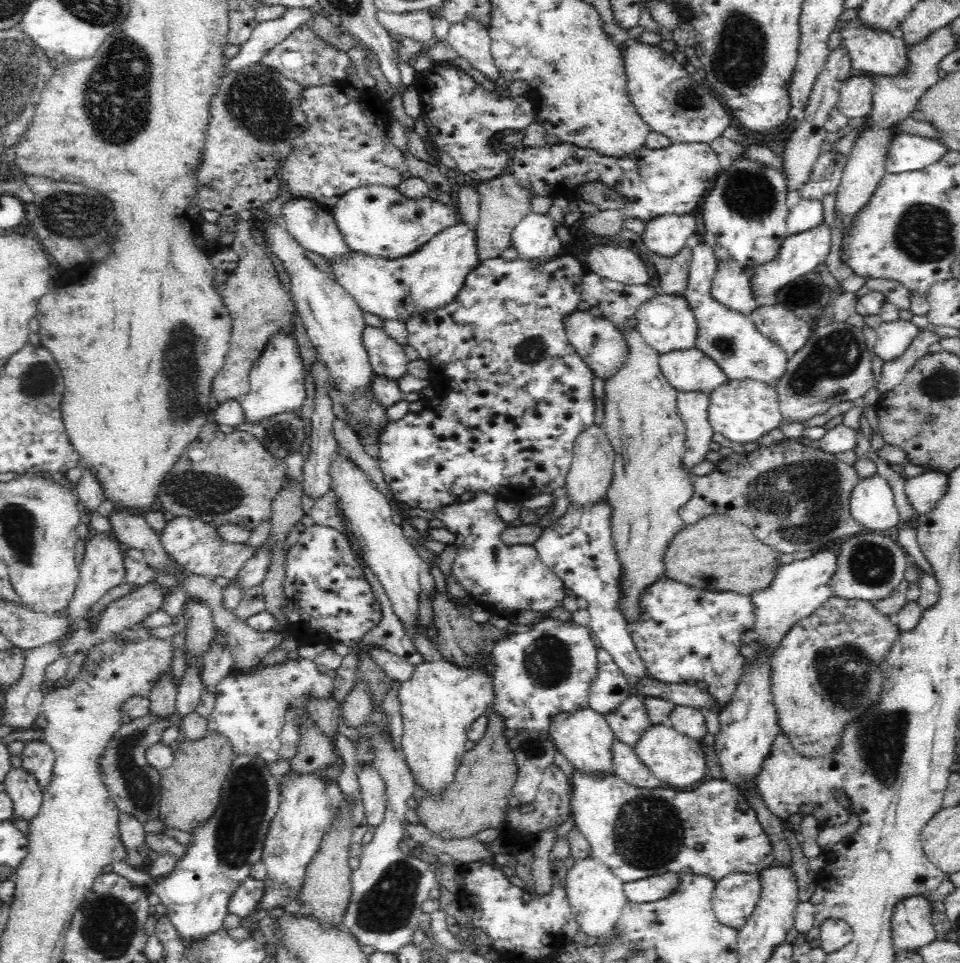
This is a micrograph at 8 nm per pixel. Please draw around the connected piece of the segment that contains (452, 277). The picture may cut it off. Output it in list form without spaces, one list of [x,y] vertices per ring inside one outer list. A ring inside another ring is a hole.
[[[459,221],[438,232],[435,237],[408,256],[387,259],[352,251],[347,255],[330,259],[328,264],[332,268],[336,281],[355,298],[365,312],[376,314],[381,319],[405,322],[409,316],[443,307],[447,302],[454,300],[459,291],[464,288],[468,273],[472,272],[480,262],[476,246],[476,228],[470,227],[464,221]]]

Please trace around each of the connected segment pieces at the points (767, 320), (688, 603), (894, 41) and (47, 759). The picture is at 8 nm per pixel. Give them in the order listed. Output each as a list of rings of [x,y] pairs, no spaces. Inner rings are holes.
[[[782,304],[760,306],[750,316],[758,332],[778,345],[788,359],[806,344],[812,334],[812,326],[808,321],[802,320]]]
[[[660,578],[644,590],[639,601],[642,616],[631,635],[647,674],[664,683],[704,681],[713,701],[723,709],[746,670],[740,647],[742,634],[753,629],[756,622],[751,595],[700,590]]]
[[[858,18],[844,26],[840,36],[842,47],[848,51],[851,68],[858,72],[872,73],[874,76],[900,76],[908,68],[908,48],[903,38],[894,38],[889,32],[881,32],[875,28],[865,28]]]
[[[38,740],[26,741],[21,745],[22,768],[36,777],[40,787],[46,787],[54,774],[55,754],[52,747]]]

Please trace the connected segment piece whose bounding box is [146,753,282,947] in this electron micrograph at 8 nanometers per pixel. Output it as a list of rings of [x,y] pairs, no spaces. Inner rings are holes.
[[[238,753],[222,785],[220,804],[215,813],[193,830],[192,841],[187,844],[185,853],[179,858],[174,870],[166,877],[153,879],[152,883],[146,886],[159,896],[160,903],[167,908],[168,919],[180,933],[180,939],[184,940],[186,947],[223,927],[222,922],[229,914],[231,894],[245,878],[250,877],[251,866],[261,860],[268,827],[282,801],[278,784],[278,776],[270,773],[269,765],[265,764],[264,760]]]

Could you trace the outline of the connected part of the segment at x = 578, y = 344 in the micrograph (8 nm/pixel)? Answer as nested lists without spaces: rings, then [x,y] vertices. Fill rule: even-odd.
[[[588,310],[568,313],[563,321],[570,344],[594,371],[595,376],[606,380],[616,374],[616,371],[624,364],[629,351],[619,327],[604,317],[598,318],[590,314]]]

